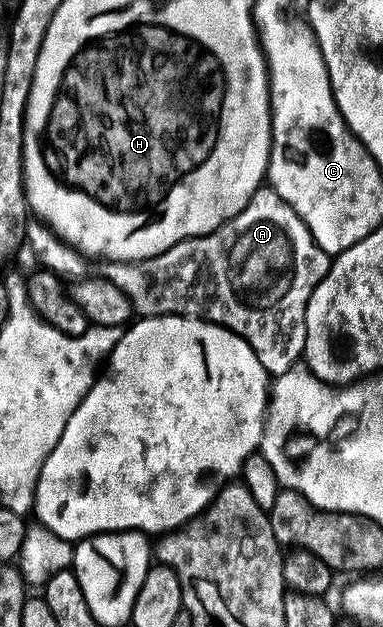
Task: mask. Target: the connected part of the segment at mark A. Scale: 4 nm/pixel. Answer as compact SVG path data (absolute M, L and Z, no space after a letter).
M263 185L254 194L250 204L235 219L225 223L223 227L218 227L211 235L200 235L197 239L180 241L176 245L172 245L172 249L160 253L154 259L146 259L143 263L103 262L100 275L101 278L112 281L112 285L124 289L124 293L130 298L130 304L134 306L135 312L139 316L187 315L193 319L206 319L209 323L219 323L221 327L227 327L230 331L242 335L244 341L248 341L248 345L252 345L256 357L260 357L267 375L277 377L285 373L289 367L295 366L303 358L306 350L306 310L308 309L308 301L312 297L316 285L320 285L323 277L330 272L331 262L331 256L327 255L325 251L321 251L316 245L308 225L304 225L304 221L294 212L292 205L284 202L271 187Z

